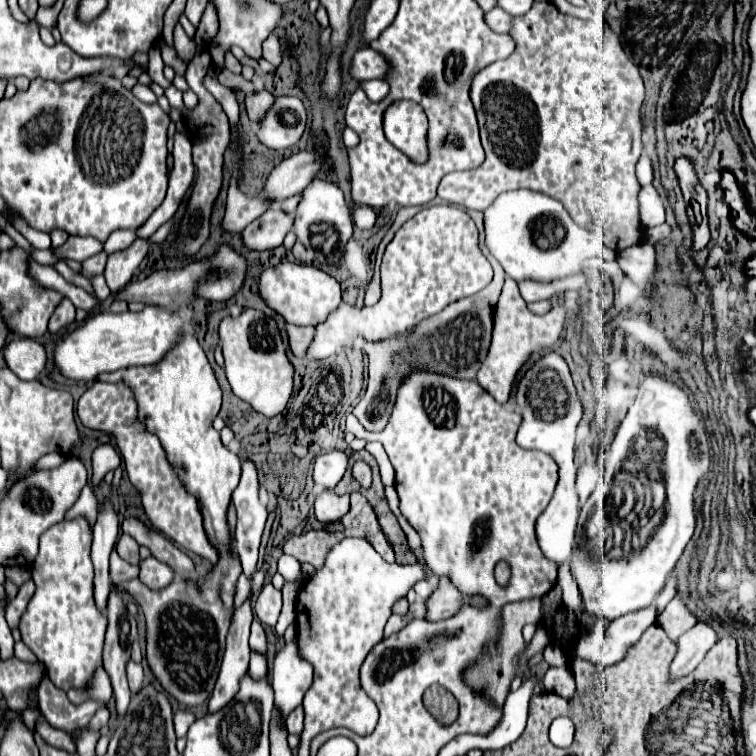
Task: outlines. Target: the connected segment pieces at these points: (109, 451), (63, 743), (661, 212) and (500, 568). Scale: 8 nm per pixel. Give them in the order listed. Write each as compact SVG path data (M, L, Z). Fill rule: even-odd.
M109 444L99 446L99 448L93 452L93 476L91 476L91 486L97 486L97 484L103 480L103 476L105 476L109 470L117 468L119 464L121 464L121 456L119 456L119 452L117 452L113 446L109 446Z
M41 718L39 722L41 722L41 728L43 728L43 732L39 732L39 734L43 736L43 740L45 740L47 744L51 744L51 746L55 746L55 748L63 748L63 750L67 750L67 752L75 752L75 744L73 744L73 740L69 738L67 732L51 728L43 718Z
M647 186L639 194L639 210L643 228L653 228L665 222L665 204L653 186Z
M499 562L495 566L495 580L501 584L501 586L507 586L509 584L509 578L511 578L511 568L507 562Z

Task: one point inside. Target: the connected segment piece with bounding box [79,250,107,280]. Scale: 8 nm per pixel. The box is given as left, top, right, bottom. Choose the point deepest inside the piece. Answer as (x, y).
(93, 266)

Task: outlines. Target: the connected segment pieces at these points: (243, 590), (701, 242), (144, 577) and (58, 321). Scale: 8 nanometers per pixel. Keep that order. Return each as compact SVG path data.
M241 576L239 578L239 584L237 584L237 596L235 596L235 606L243 604L247 600L247 596L251 596L251 584L247 580L247 576Z
M703 214L701 218L701 232L693 232L693 248L701 250L711 242L711 234L709 234L709 222L707 222L707 214Z
M149 556L147 560L141 560L139 566L141 566L139 578L151 590L161 590L161 588L169 586L175 578L175 572L171 572L171 568L167 568L167 564L161 564L153 556Z
M63 300L57 308L55 308L55 312L53 312L53 316L51 316L51 320L49 320L49 332L51 334L57 334L57 332L61 332L63 328L67 328L69 324L73 324L75 322L75 306L71 304L71 300Z

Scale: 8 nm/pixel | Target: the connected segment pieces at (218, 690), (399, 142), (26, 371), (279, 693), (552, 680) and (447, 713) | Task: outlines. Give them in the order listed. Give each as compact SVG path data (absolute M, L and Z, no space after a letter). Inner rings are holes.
M247 600L241 608L235 608L235 612L233 612L233 624L231 624L231 630L229 630L229 636L227 636L227 650L225 650L225 658L223 658L223 664L221 664L219 680L217 680L213 696L209 700L209 712L217 712L219 708L223 708L231 702L231 696L235 696L235 692L239 692L239 680L247 672L253 680L261 680L267 674L265 658L255 654L255 652L251 654L251 648L249 648L249 642L247 642L251 622L253 622L253 608L251 608L251 600ZM249 656L251 656L251 664L249 664Z
M393 102L383 116L387 140L405 152L411 160L427 160L427 116L415 102Z
M17 338L7 346L5 360L21 380L35 380L47 366L47 352L37 340Z
M297 636L287 642L273 660L273 690L275 690L275 706L287 716L293 708L301 706L307 688L311 688L313 668L307 660L303 660L299 652Z
M568 665L550 667L543 678L543 684L549 692L555 692L565 700L575 700L575 678Z
M429 686L423 696L425 708L433 712L443 724L451 724L457 718L457 700L441 686Z

